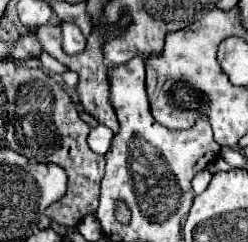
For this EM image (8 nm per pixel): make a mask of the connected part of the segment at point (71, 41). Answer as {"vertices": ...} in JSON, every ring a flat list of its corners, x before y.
{"vertices":[[64,22,62,24,62,34,64,34,64,44,62,44,64,52,78,54,78,52,82,52,86,48,86,40,84,40,84,36,82,36,82,32,80,32,80,28,76,24]]}

